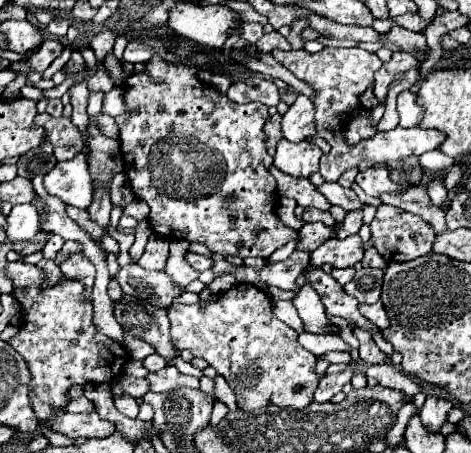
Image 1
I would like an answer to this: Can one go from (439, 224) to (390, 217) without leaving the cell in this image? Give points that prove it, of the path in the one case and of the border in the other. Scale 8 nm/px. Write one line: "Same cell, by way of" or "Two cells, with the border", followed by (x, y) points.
Two cells, with the border (382, 205), (401, 208), (402, 211), (410, 212), (411, 214), (420, 216), (423, 220), (425, 220), (426, 223), (429, 223), (434, 228), (436, 234)

